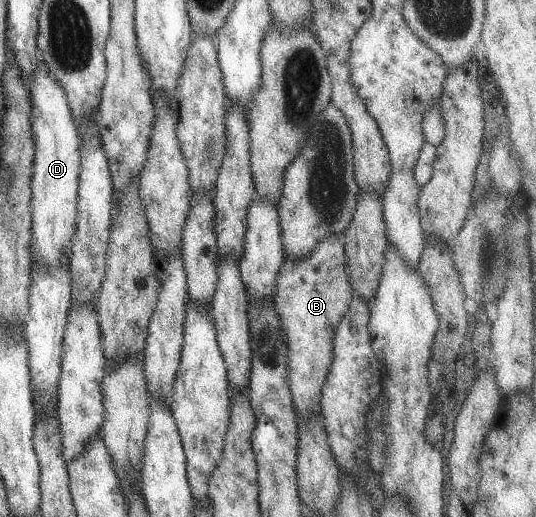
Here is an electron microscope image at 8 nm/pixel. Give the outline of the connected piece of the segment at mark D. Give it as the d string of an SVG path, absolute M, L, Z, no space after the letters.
M40 61L31 75L29 87L29 102L31 103L31 134L33 135L34 157L32 158L32 173L30 176L31 198L30 208L30 241L29 253L46 266L60 264L59 256L66 248L70 253L69 245L75 234L77 181L79 174L79 137L75 130L65 93L60 84L48 73L47 66Z

